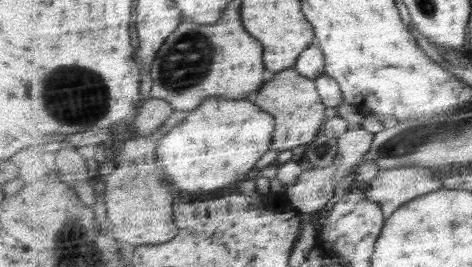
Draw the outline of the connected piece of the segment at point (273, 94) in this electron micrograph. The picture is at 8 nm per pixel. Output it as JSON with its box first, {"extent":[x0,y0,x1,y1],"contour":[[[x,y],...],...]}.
{"extent":[258,68,327,152],"contour":[[[295,68],[274,74],[274,78],[261,88],[258,102],[266,112],[276,116],[275,141],[272,150],[284,152],[296,146],[309,146],[315,143],[322,134],[324,123],[327,122],[326,107],[319,91],[316,79],[300,74]]]}

